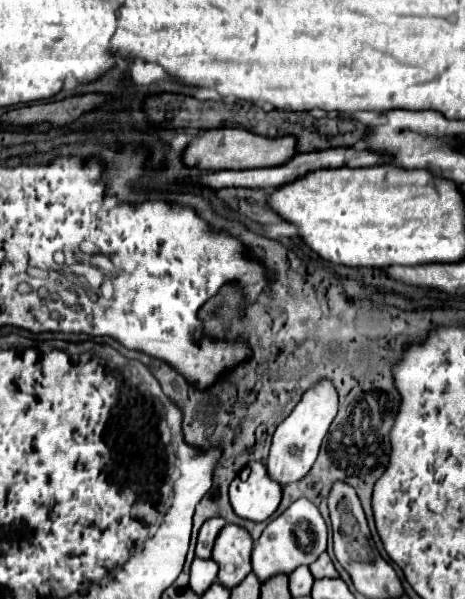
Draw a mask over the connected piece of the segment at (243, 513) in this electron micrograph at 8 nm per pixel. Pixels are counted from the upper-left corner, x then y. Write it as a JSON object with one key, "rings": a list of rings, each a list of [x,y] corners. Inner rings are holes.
{"rings":[[[249,464],[251,474],[243,482],[235,478],[229,486],[229,500],[239,518],[251,522],[267,520],[281,502],[281,486],[273,482],[263,464]]]}

